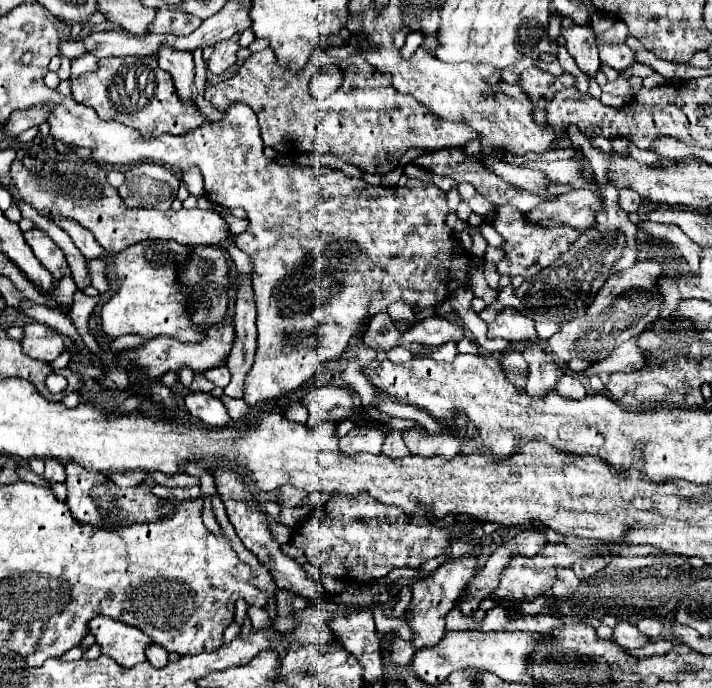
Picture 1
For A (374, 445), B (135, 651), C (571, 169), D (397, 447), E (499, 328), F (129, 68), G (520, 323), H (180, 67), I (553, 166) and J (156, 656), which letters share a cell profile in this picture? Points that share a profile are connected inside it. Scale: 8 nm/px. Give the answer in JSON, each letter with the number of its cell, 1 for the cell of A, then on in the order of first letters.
{"A":1,"B":2,"C":3,"D":4,"E":5,"F":6,"G":5,"H":7,"I":3,"J":8}

